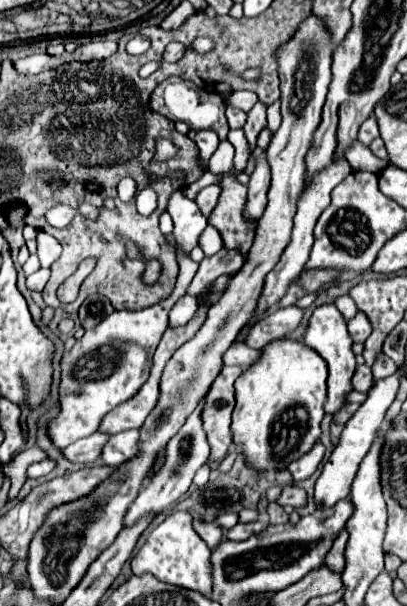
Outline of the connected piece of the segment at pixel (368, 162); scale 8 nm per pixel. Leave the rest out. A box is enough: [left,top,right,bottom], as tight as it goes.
[346,141,388,173]

